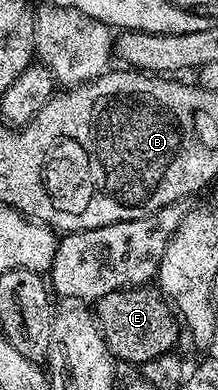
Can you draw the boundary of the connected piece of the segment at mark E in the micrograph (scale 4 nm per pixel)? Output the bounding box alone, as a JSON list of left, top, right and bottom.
[95,286,179,365]

